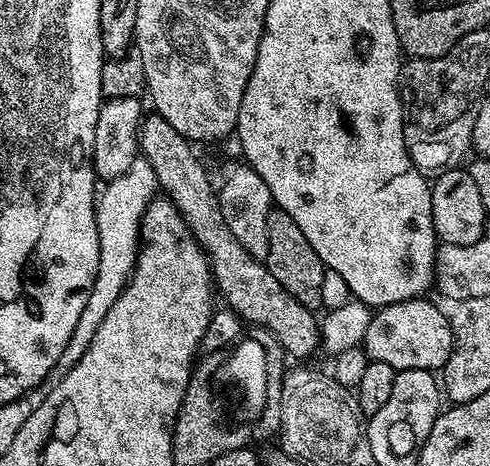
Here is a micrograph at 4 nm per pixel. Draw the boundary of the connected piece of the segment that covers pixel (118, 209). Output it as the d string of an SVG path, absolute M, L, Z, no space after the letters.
M138 155L131 167L123 175L112 178L102 195L98 196L96 211L96 229L99 235L99 266L96 271L95 283L92 284L91 295L87 297L87 304L79 315L79 321L75 325L71 339L55 367L48 372L48 375L37 384L37 393L47 399L59 383L64 379L67 371L75 367L75 363L86 354L87 347L93 345L97 337L98 329L103 319L110 313L111 307L118 301L122 290L130 280L134 266L136 265L137 254L141 249L141 226L144 213L150 206L153 192L158 192L159 186L155 171L152 169L149 159Z

